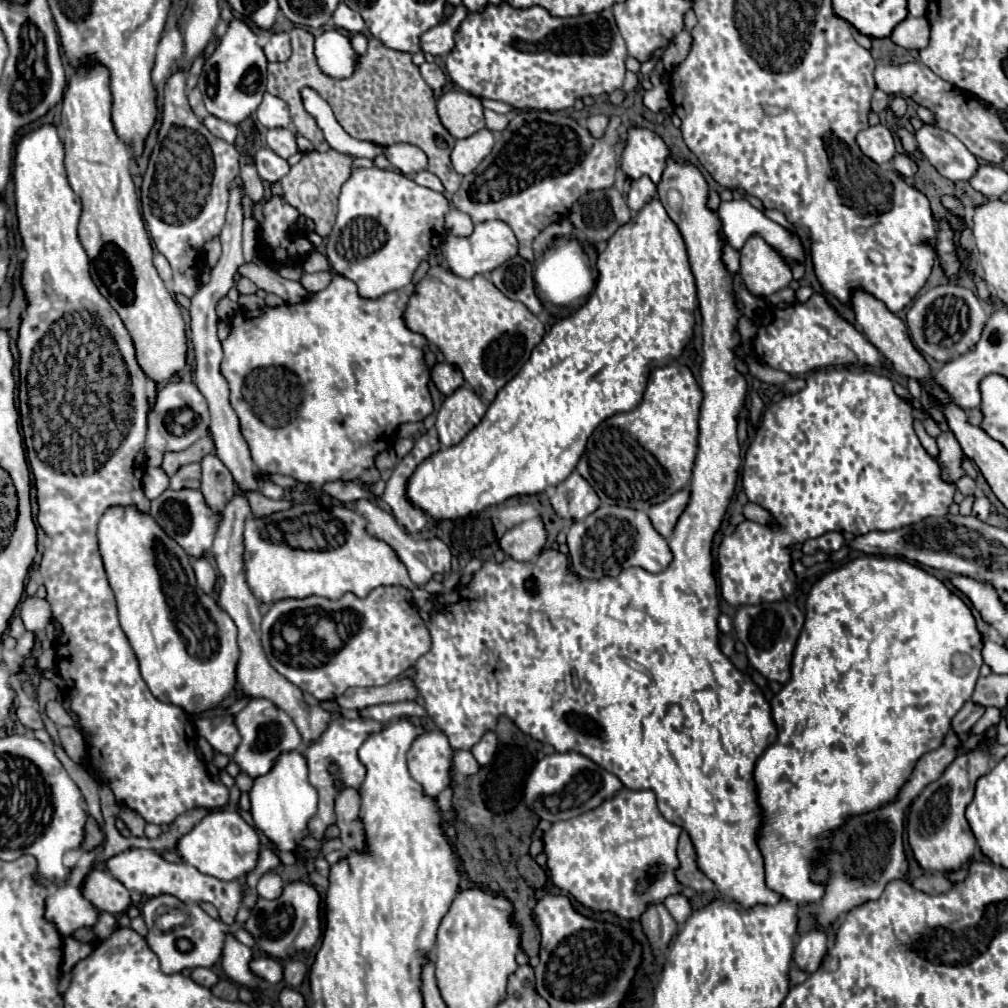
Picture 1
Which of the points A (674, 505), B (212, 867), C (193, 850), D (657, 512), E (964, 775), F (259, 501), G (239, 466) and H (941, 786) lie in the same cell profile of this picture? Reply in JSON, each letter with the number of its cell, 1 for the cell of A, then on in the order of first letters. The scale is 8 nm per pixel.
{"A":1,"B":2,"C":2,"D":1,"E":3,"F":4,"G":5,"H":3}

